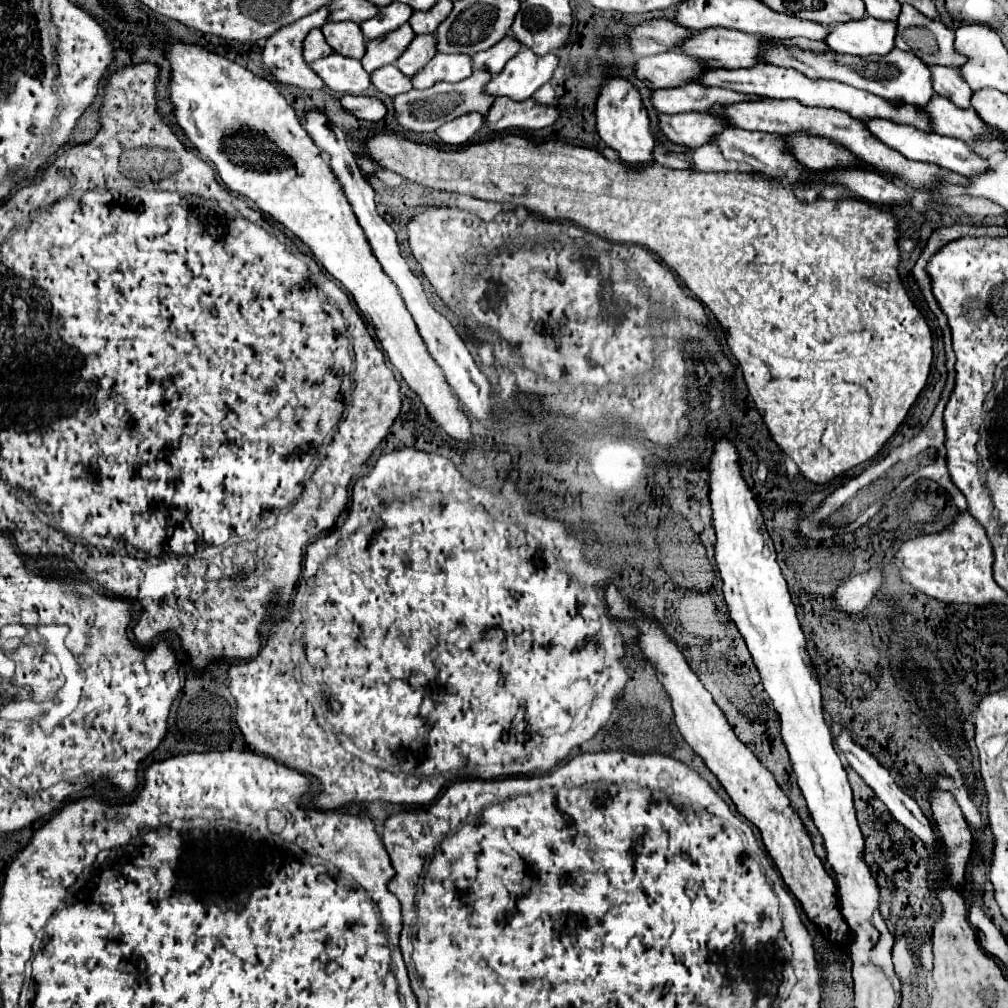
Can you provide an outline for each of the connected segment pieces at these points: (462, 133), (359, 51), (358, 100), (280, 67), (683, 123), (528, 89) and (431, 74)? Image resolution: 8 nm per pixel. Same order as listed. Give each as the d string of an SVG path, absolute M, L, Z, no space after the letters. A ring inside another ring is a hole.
M468 113L452 119L450 123L436 129L436 135L446 145L462 145L466 143L480 127L484 125L484 117L480 113Z
M352 21L326 23L322 27L322 33L334 53L340 53L340 55L352 57L352 59L362 59L362 55L366 51L366 39L356 23L352 23Z
M344 95L340 99L340 105L350 111L354 117L364 119L364 121L380 121L386 115L386 107L380 99L376 97L366 97L366 95Z
M320 7L318 11L298 19L296 23L288 25L288 27L282 27L280 31L276 31L268 41L266 41L266 47L264 47L264 53L262 53L262 61L264 65L270 69L270 73L276 77L278 83L284 83L284 85L292 85L292 87L298 87L298 89L304 89L304 91L314 91L314 89L322 89L324 83L322 79L306 65L306 61L302 59L302 41L304 37L308 35L310 29L314 27L322 27L328 19L328 9L326 7Z
M658 113L658 127L664 137L676 145L686 145L696 149L712 139L712 135L726 129L722 119L706 113Z
M520 49L514 59L510 59L500 75L494 75L484 87L484 93L492 97L510 97L512 101L524 101L534 95L544 83L552 79L558 67L558 57L534 55L532 51Z
M434 55L428 65L412 77L414 89L428 89L440 81L458 83L472 75L472 59L468 55Z

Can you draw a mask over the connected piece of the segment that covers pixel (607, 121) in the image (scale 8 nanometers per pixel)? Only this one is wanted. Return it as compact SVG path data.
M608 77L602 85L598 103L596 103L596 119L598 119L598 135L600 139L620 155L624 165L650 165L654 161L654 135L650 131L648 113L640 101L640 93L632 83L618 77Z

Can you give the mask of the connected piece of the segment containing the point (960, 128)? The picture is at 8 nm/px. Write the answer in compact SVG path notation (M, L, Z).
M934 95L932 103L926 103L922 109L924 113L928 113L932 131L938 135L962 139L966 143L970 139L976 139L976 135L982 139L984 135L988 135L988 139L990 135L1002 135L1000 131L982 123L974 109L960 109L942 95Z

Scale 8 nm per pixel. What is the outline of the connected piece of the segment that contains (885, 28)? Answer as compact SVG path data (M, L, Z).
M864 17L858 21L830 27L824 43L836 53L848 55L886 55L894 47L896 23Z

